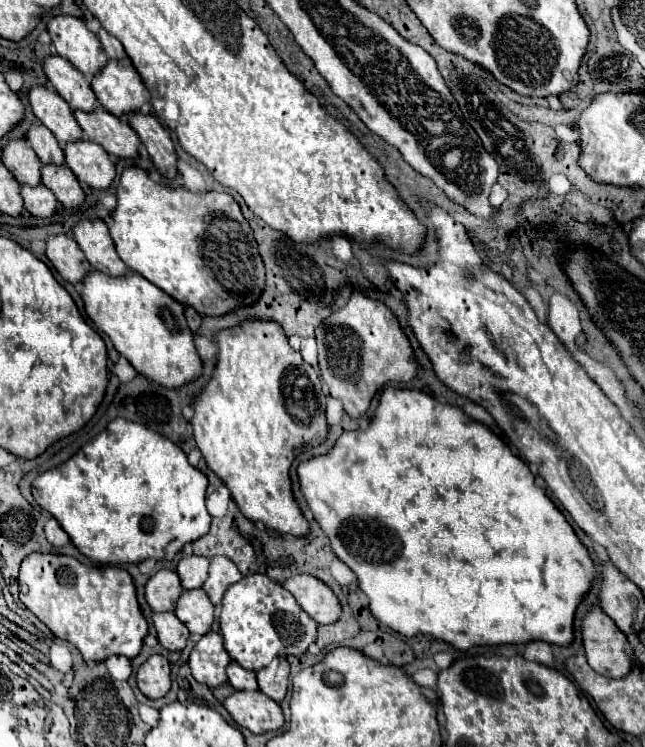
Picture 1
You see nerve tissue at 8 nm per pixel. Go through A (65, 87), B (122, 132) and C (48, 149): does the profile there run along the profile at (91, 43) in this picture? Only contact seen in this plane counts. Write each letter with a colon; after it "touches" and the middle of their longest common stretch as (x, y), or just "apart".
A: touches (72, 64)
B: apart
C: apart

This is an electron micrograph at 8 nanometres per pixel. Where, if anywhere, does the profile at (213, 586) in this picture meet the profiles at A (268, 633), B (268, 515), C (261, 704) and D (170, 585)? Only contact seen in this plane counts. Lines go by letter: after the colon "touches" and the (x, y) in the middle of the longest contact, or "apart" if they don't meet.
A: touches (225, 590)
B: apart
C: apart
D: apart

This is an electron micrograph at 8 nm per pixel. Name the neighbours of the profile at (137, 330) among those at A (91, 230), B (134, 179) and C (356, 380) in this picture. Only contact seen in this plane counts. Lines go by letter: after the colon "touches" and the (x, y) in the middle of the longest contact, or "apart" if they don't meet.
A: touches (110, 274)
B: touches (157, 286)
C: apart

